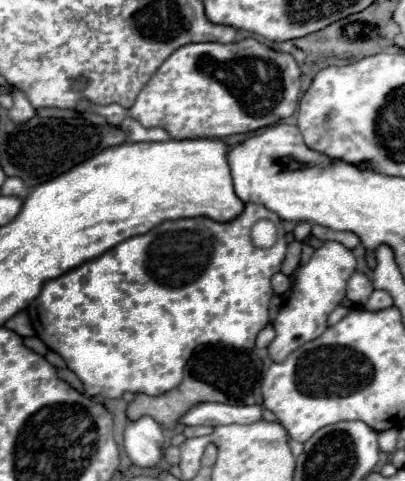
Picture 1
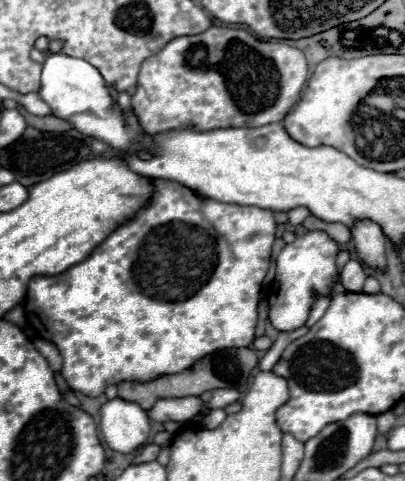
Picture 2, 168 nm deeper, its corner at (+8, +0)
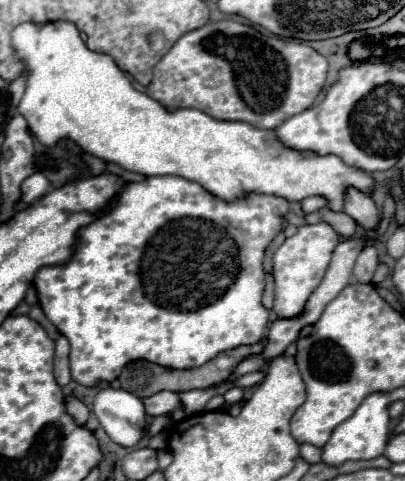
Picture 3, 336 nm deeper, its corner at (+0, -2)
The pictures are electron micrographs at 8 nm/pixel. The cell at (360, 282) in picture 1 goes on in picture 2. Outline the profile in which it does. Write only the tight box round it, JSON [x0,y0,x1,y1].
[340,259,366,293]

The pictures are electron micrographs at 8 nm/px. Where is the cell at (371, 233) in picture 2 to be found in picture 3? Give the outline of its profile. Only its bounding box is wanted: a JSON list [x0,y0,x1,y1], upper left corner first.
[344,187,380,229]

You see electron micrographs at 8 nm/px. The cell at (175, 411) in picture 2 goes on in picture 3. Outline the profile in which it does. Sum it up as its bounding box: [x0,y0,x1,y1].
[142,391,180,415]

